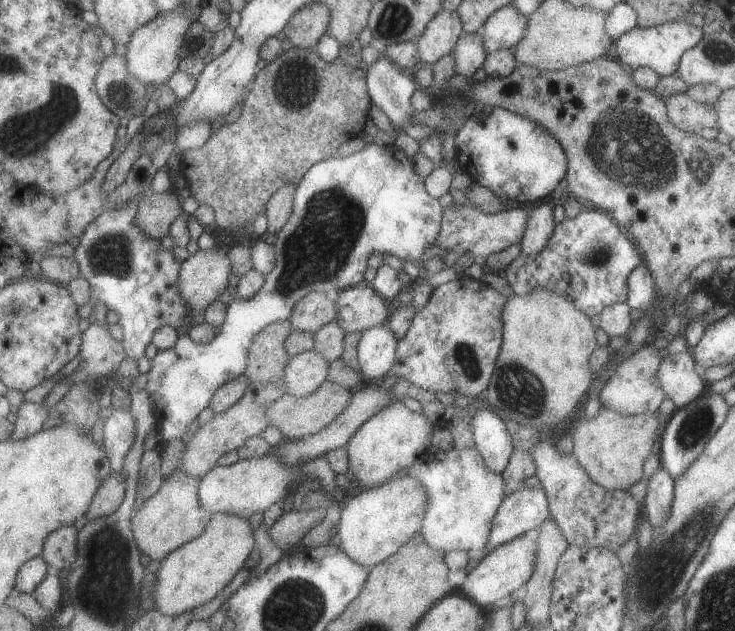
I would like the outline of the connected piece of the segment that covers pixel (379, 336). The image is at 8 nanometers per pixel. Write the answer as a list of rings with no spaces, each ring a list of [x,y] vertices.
[[[388,324],[365,332],[359,352],[367,381],[385,378],[396,367],[401,340]]]

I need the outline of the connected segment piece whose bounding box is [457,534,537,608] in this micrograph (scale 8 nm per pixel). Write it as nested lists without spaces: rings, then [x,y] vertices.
[[[534,534],[517,537],[515,540],[495,547],[486,553],[479,564],[464,578],[464,584],[457,589],[460,594],[477,606],[492,605],[503,602],[516,591],[522,591],[530,581],[536,565],[537,543]]]

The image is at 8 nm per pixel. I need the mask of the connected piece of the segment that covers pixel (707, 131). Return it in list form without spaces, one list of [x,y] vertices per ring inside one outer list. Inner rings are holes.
[[[686,93],[665,100],[670,123],[679,130],[714,141],[719,133],[717,115],[712,105],[695,102]]]

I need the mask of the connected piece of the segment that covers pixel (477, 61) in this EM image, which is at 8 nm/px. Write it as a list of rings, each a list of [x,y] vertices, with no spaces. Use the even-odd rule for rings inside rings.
[[[463,33],[453,49],[456,74],[470,79],[483,66],[487,54],[480,33]]]

